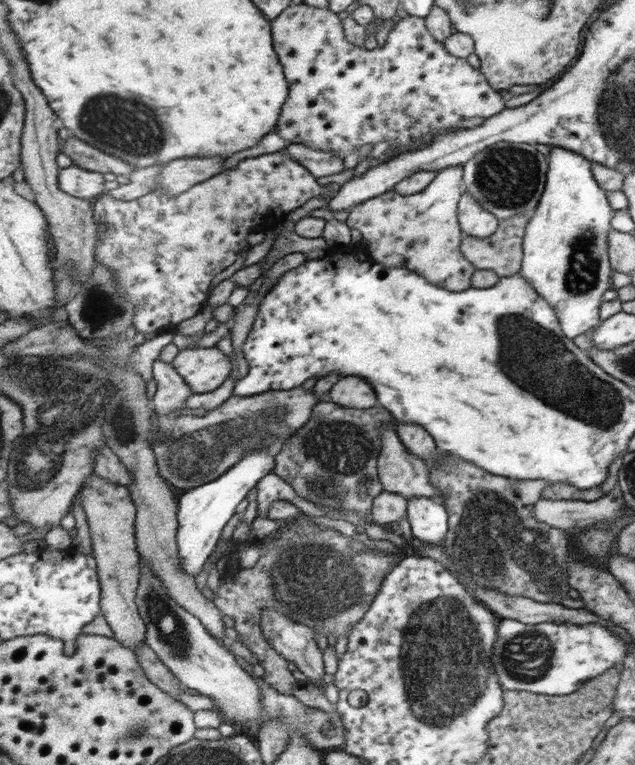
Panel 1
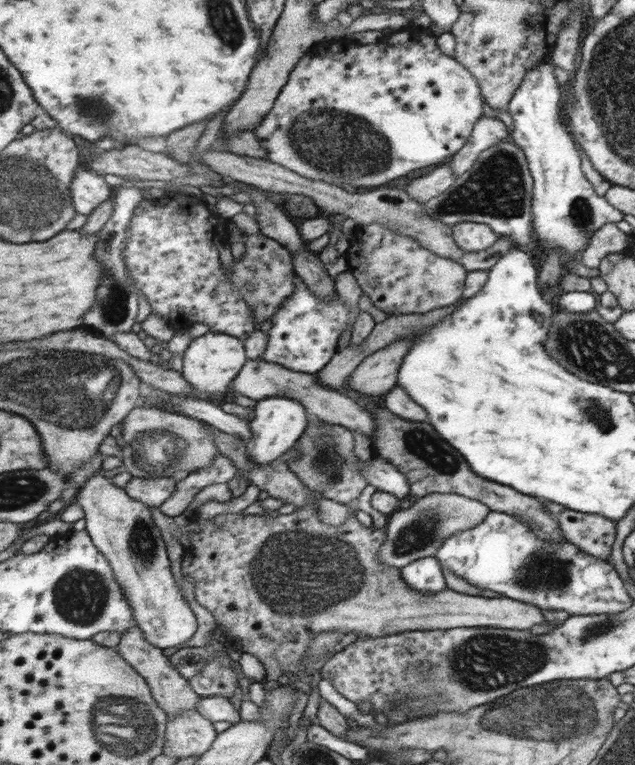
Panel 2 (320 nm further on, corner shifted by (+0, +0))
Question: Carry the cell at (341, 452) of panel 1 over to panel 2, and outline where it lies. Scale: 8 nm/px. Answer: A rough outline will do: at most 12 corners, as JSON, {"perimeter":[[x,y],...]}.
{"perimeter":[[320,419],[288,465],[311,491],[349,504],[365,488],[353,432]]}

